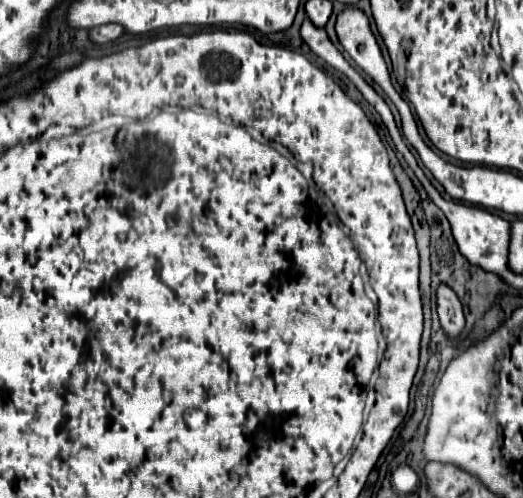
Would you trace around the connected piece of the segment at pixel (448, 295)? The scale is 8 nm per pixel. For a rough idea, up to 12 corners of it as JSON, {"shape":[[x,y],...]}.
{"shape":[[445,284],[437,290],[437,312],[445,336],[465,328],[457,294]]}

